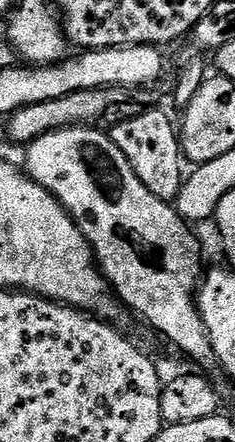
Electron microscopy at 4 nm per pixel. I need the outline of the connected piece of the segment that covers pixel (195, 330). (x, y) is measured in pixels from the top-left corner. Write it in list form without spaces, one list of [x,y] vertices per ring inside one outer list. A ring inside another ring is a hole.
[[[93,125],[83,127],[64,127],[58,131],[49,131],[46,135],[41,135],[31,144],[28,144],[25,155],[24,170],[39,185],[43,185],[43,189],[47,189],[60,203],[65,206],[65,212],[73,218],[74,223],[79,225],[79,229],[87,237],[90,245],[93,247],[93,253],[97,260],[97,266],[105,280],[108,281],[110,288],[118,300],[126,308],[129,307],[137,315],[142,315],[159,334],[165,339],[170,339],[183,354],[194,359],[198,363],[200,370],[205,373],[209,371],[217,371],[219,364],[215,357],[215,349],[211,349],[211,337],[207,333],[207,325],[203,325],[203,317],[197,308],[196,294],[199,290],[199,284],[203,278],[203,270],[201,271],[201,243],[197,240],[197,235],[192,226],[177,212],[173,203],[164,203],[159,197],[155,197],[155,193],[151,193],[151,189],[147,189],[147,185],[143,185],[143,181],[139,181],[139,177],[135,177],[135,169],[131,169],[131,165],[127,161],[127,157],[123,157],[121,150],[114,145],[112,138],[108,134],[105,135]]]

